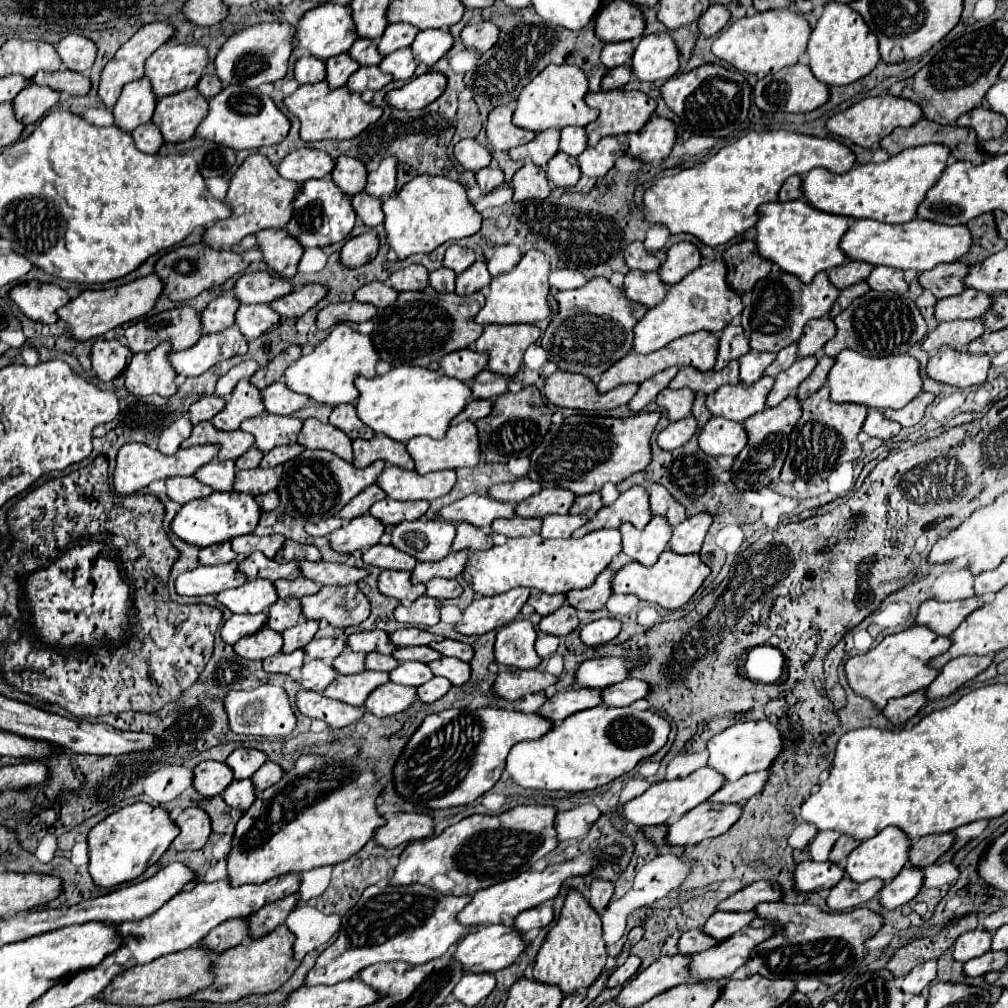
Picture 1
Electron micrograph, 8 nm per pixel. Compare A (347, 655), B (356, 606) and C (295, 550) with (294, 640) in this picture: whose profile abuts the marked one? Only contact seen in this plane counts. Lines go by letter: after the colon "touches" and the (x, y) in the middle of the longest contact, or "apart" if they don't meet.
A: apart
B: touches (310, 618)
C: apart

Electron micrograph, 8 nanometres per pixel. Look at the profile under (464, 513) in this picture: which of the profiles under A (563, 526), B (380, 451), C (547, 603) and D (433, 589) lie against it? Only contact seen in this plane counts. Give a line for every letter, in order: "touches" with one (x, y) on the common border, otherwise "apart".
A: apart
B: apart
C: apart
D: apart

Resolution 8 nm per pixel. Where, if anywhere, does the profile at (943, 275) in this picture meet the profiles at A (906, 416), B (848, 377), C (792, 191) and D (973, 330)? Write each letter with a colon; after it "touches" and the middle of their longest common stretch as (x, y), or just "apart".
A: apart
B: apart
C: apart
D: apart

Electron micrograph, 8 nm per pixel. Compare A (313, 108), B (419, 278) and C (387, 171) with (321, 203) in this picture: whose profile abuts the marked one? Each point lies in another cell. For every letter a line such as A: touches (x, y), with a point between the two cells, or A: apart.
A: apart
B: apart
C: apart

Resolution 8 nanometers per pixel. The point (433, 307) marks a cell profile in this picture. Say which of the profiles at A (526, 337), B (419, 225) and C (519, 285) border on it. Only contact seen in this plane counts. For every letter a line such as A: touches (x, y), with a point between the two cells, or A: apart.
A: touches (479, 336)
B: apart
C: touches (479, 310)

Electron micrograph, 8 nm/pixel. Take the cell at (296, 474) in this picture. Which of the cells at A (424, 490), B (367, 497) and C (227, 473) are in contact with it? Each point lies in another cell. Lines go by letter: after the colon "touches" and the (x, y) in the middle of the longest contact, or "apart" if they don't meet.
A: touches (379, 474)
B: touches (355, 496)
C: apart

